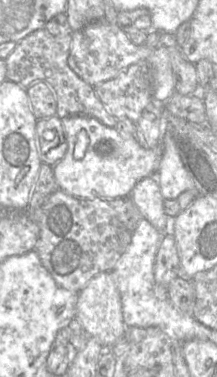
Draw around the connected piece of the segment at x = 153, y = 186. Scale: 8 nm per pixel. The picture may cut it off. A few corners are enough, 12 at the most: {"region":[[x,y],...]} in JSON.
{"region":[[156,176],[138,181],[130,199],[142,217],[161,233],[171,218]]}

